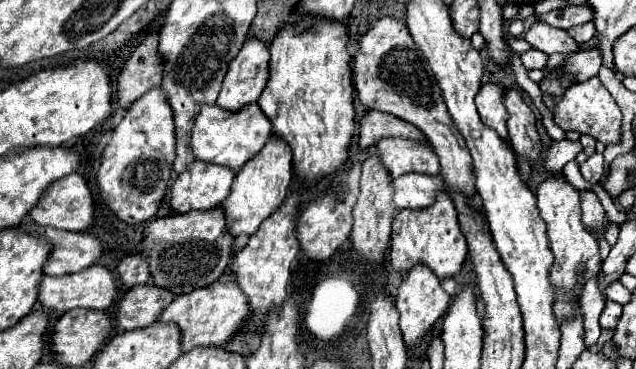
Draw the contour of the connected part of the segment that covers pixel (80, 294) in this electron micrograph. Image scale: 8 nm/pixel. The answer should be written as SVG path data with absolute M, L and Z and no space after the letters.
M91 265L85 271L73 273L73 275L61 275L61 277L45 275L39 285L39 303L55 311L69 311L75 307L109 309L115 303L117 293L119 293L119 287L117 287L115 275L105 265Z

